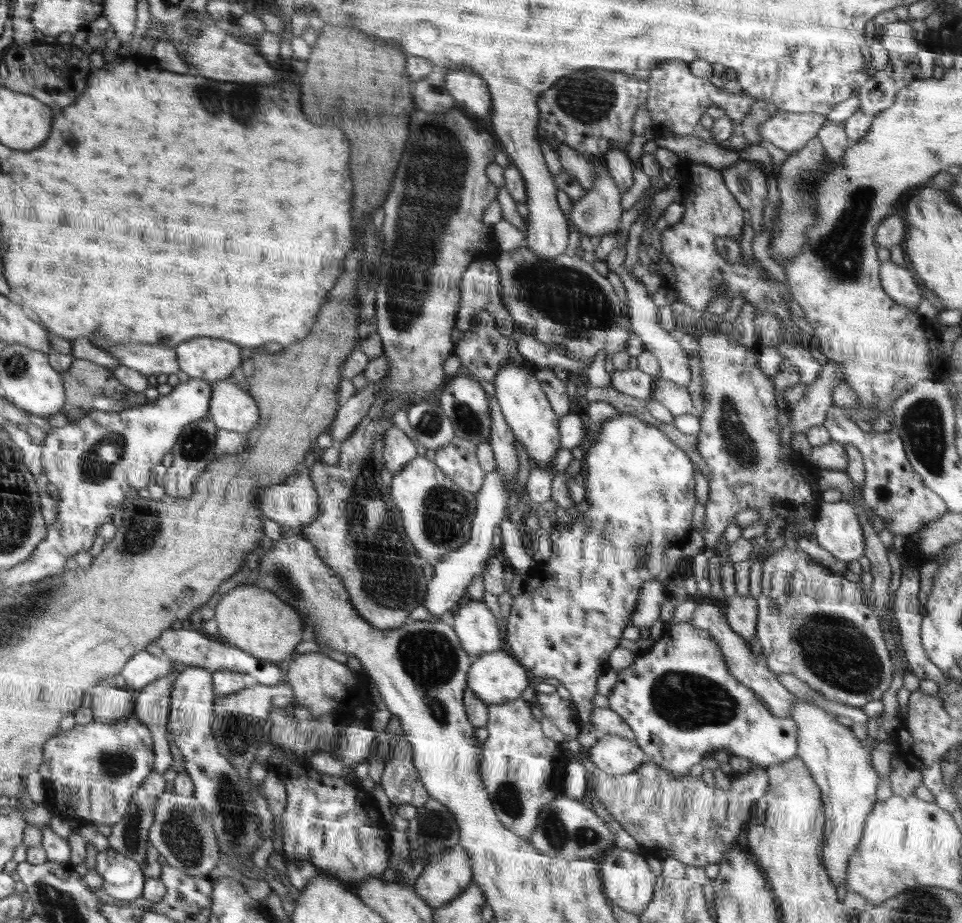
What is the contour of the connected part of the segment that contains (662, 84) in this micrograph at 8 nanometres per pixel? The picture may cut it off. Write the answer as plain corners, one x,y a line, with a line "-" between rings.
668,61
662,63
662,66
654,68
654,70
650,70
648,83
649,91
645,104
654,125
666,128
668,132
672,132
676,136
694,136
694,138
702,138
710,144
717,144
726,150
736,151
741,156
741,160
758,163
763,168
766,176
772,173
772,158
766,149
757,144
747,146
743,150
733,149
728,140
714,141
710,131
701,125
701,116
707,112
710,105
721,106
725,110
725,115
738,123
742,118
748,116
752,105
756,101
755,98
742,91
732,94
724,88
717,88
708,79
693,76
689,70
689,64
682,61

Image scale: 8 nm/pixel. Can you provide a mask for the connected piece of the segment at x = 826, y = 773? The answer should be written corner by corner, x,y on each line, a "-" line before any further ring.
795,697
789,716
797,724
797,755
822,793
824,807
823,861
833,885
846,884
848,859
856,852
866,817
877,803
879,778
870,749
854,735
851,727
836,721
836,715
811,701

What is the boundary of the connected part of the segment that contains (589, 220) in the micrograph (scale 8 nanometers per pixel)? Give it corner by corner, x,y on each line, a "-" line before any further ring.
590,158
595,179
592,188
580,199
573,203
570,210
570,221
584,234
603,236
614,233
620,226
623,209
620,205
622,194
604,159

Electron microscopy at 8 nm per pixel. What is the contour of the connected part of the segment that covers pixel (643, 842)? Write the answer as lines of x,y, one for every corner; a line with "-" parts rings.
586,758
582,762
585,772
594,774
594,792
604,803
606,810
612,818
626,830
634,840
642,847
646,855
651,855
658,860
664,860
666,856
674,857
686,866
700,866
714,864
725,857
725,854
736,846
736,836
742,828
742,824
749,820
749,814
753,804
766,794
769,778
763,768
750,770
746,775
731,778
728,790
719,789
707,785
702,779
692,775
675,777
666,774
662,768
649,761
638,766
634,772
626,775
618,775
613,778
596,770
593,764

